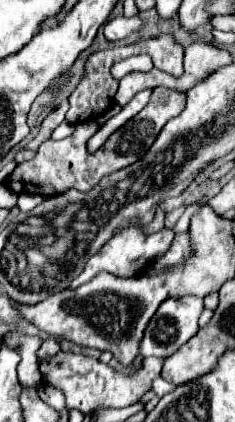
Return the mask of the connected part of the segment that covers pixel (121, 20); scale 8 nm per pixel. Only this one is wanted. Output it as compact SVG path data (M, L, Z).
M116 16L114 20L106 22L104 26L104 36L110 40L110 42L118 42L118 40L124 40L130 32L134 32L136 28L140 28L142 20L138 16L132 16L132 18L126 18L126 16Z

